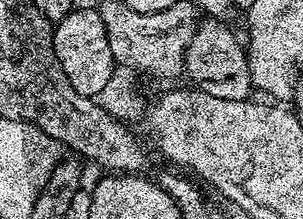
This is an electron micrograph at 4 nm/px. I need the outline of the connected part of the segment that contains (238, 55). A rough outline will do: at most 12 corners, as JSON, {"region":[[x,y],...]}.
{"region":[[204,21],[184,57],[191,85],[245,101],[254,83],[241,39]]}

